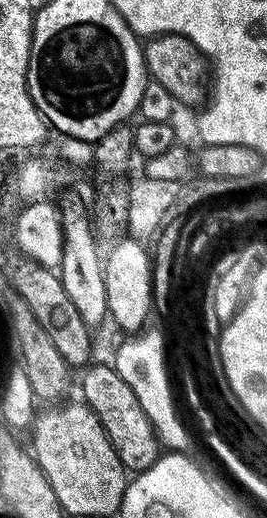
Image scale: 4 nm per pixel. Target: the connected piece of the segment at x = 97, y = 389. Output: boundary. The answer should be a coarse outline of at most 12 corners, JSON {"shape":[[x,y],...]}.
{"shape":[[110,364],[82,370],[82,400],[127,471],[161,456],[153,423]]}

